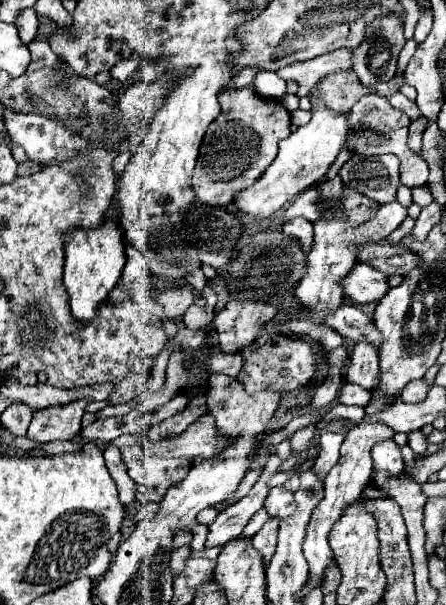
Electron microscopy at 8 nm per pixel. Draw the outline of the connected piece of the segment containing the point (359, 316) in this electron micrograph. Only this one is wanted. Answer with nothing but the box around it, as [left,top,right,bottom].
[327,304,383,350]

